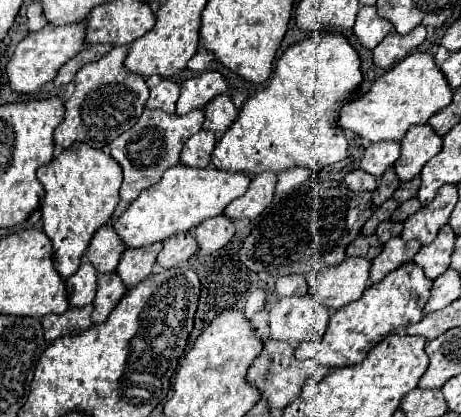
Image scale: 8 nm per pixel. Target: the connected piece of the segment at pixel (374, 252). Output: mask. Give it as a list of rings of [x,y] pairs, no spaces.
[[[359,236],[349,248],[347,248],[347,256],[365,256],[367,260],[373,260],[375,256],[379,256],[381,252],[381,244],[377,240],[377,236]]]

